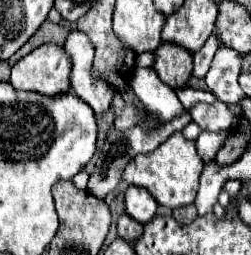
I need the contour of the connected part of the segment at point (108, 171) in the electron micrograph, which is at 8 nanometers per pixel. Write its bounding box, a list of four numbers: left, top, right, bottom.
[88,109,192,199]

